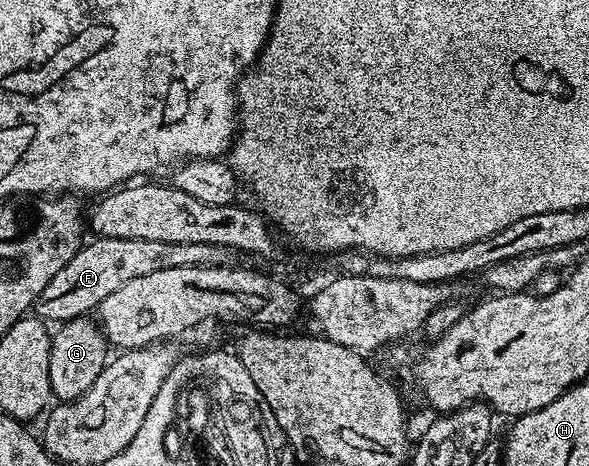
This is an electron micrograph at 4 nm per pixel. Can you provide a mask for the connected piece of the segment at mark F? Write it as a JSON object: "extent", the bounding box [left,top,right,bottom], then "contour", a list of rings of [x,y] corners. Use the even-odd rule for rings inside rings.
{"extent":[34,237,230,323],"contour":[[[96,237],[83,244],[81,249],[47,283],[36,300],[34,311],[41,320],[63,323],[93,312],[102,299],[122,284],[141,275],[169,267],[218,266],[229,262],[230,253],[216,244],[163,243],[152,239],[110,239]]]}

